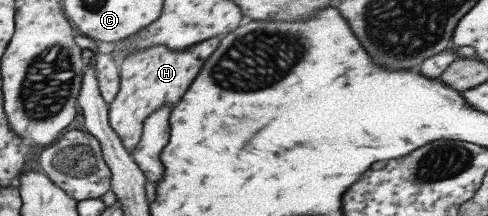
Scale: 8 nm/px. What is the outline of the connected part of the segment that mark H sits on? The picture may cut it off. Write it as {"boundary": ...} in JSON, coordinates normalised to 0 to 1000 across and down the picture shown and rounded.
{"boundary":[[[453,162],[418,181],[373,236],[348,236],[336,208],[311,208],[303,227],[270,236],[242,296],[244,412],[219,495],[219,556],[246,639],[250,681],[266,713],[279,681],[291,606],[291,560],[332,486],[357,491],[377,440],[389,380],[426,259],[457,176]]]}

